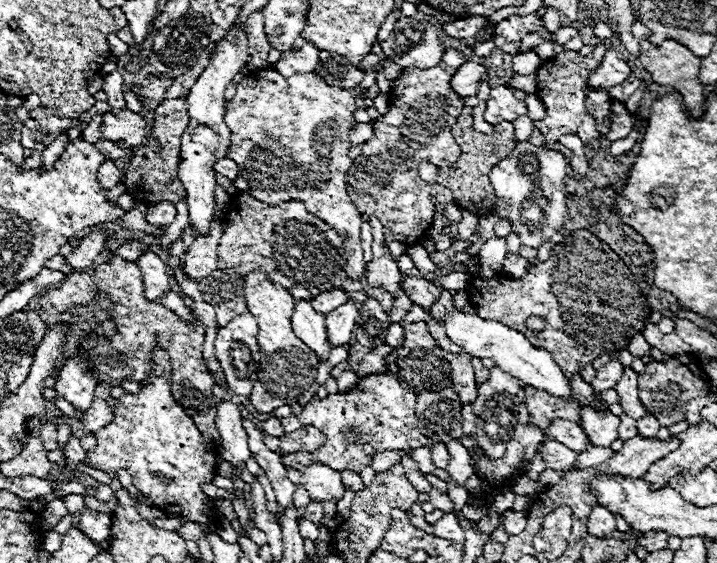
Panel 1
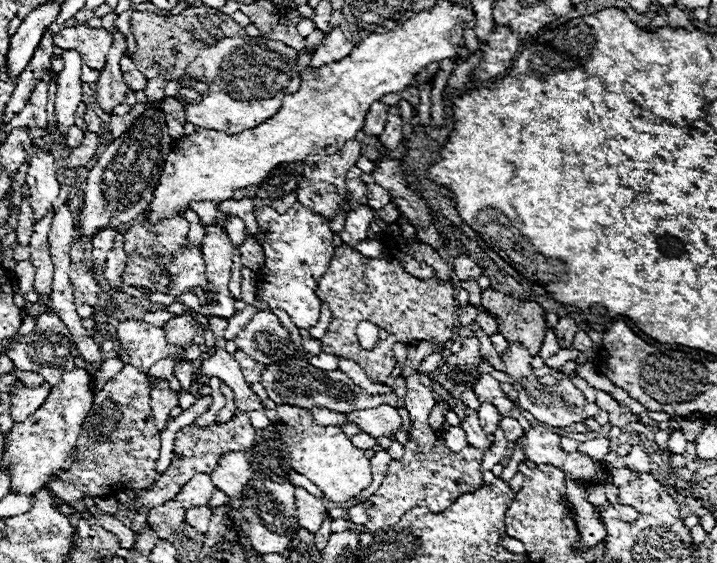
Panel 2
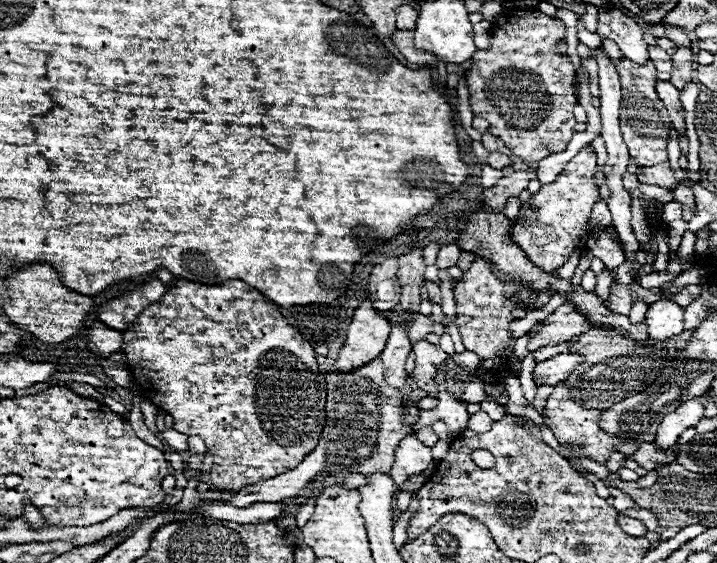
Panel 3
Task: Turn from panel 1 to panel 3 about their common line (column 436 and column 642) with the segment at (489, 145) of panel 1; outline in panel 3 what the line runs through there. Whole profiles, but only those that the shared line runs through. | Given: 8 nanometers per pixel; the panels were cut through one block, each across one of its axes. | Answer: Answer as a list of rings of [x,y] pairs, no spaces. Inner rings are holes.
[[[662,162],[662,164],[656,164],[656,166],[638,168],[636,170],[636,176],[642,184],[652,184],[652,186],[660,186],[660,188],[666,188],[668,192],[676,190],[676,180],[674,180],[674,174],[672,174],[672,166],[670,162]]]

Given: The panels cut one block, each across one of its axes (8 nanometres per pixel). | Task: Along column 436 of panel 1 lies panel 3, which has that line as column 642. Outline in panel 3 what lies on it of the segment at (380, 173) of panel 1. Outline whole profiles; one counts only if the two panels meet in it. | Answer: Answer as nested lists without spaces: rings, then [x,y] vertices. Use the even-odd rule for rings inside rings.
[[[604,40],[604,50],[608,56],[614,60],[616,70],[620,74],[620,84],[622,84],[622,108],[620,108],[620,124],[622,124],[622,134],[624,142],[630,150],[630,160],[634,160],[636,166],[650,166],[668,160],[666,156],[666,144],[668,144],[668,134],[672,130],[672,120],[666,112],[666,106],[658,98],[654,90],[656,82],[656,68],[648,60],[648,64],[632,64],[632,60],[624,58],[620,48],[612,40]]]

